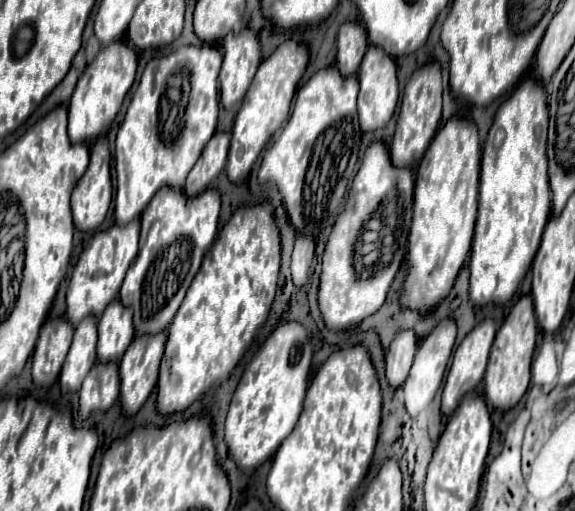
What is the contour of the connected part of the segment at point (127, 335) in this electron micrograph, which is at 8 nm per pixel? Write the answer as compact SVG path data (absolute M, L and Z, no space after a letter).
M115 298L99 318L99 342L97 342L97 360L111 362L119 360L127 350L127 344L133 340L133 312Z

